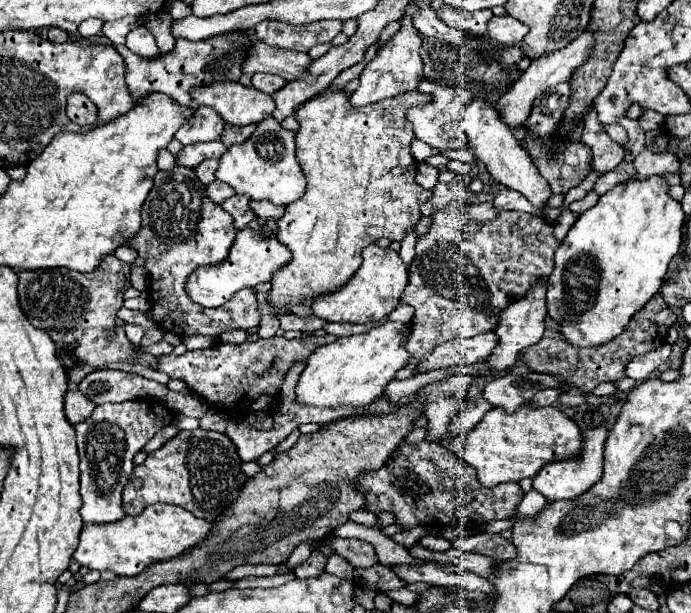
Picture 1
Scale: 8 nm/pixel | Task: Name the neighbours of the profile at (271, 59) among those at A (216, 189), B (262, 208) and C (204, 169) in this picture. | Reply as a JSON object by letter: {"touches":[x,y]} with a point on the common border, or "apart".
{"A":"apart","B":"apart","C":"apart"}

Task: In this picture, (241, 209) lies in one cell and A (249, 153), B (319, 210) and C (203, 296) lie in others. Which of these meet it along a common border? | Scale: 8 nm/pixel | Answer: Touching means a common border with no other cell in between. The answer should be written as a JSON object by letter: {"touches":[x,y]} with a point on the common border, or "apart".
{"A":{"touches":[244,195]},"B":"apart","C":{"touches":[247,224]}}

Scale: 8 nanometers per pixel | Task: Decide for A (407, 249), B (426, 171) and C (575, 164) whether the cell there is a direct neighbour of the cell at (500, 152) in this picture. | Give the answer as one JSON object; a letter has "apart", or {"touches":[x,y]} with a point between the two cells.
{"A":"apart","B":"apart","C":{"touches":[537,167]}}

